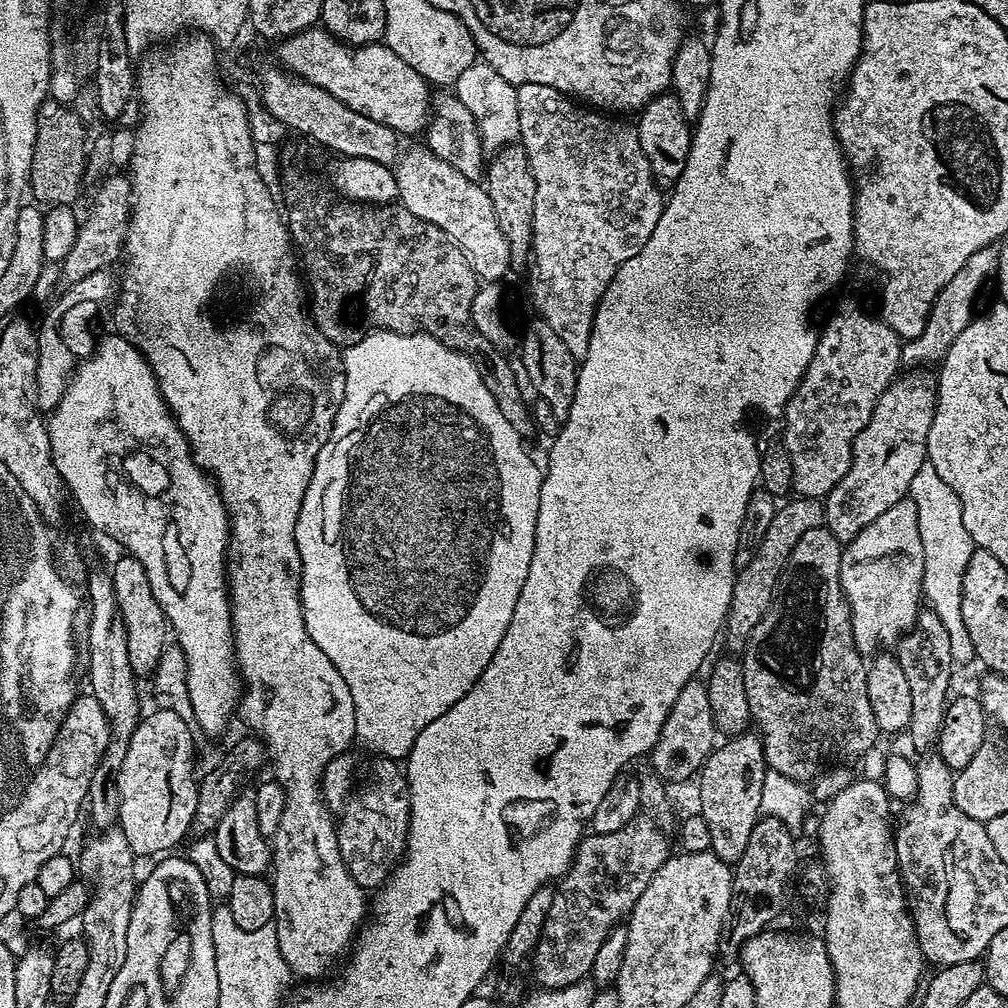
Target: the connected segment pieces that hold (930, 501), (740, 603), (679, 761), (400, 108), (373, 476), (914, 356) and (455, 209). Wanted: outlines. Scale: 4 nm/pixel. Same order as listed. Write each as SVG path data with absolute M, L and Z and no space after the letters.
M927 462L920 467L918 474L914 474L908 496L914 502L914 510L918 510L918 534L922 534L923 599L946 628L953 661L957 665L964 664L975 657L976 651L970 642L970 634L966 634L966 622L962 622L962 578L966 574L966 562L970 562L970 554L974 550L970 530L966 530L962 522L962 502L958 494L946 486L938 470Z
M792 498L784 503L777 507L774 522L770 522L766 529L766 538L762 538L762 542L756 547L754 558L736 574L726 621L726 636L728 632L736 650L743 649L754 626L758 626L758 622L772 605L773 595L780 582L780 573L784 571L784 565L787 564L798 538L802 538L806 530L814 530L824 523L824 505L819 499Z
M693 678L690 682L686 682L686 686L682 686L678 698L674 698L674 706L670 706L670 714L666 722L662 722L662 730L650 753L651 771L672 786L682 783L683 780L690 778L692 780L717 744L718 733L714 714L710 710L707 683L703 679Z
M313 26L293 36L285 36L279 41L278 48L279 63L287 71L334 94L334 98L350 106L350 110L358 110L358 114L366 114L366 118L374 118L374 122L382 122L382 126L390 126L405 137L412 136L415 132L423 133L427 128L430 119L430 85L422 78L422 74L418 74L418 70L414 70L414 66L402 62L402 58L398 58L398 54L394 54L394 50L390 50L387 44L377 42L349 46L343 40L337 40L327 28Z
M369 332L362 338L362 342L343 349L342 359L346 388L342 402L336 409L336 418L340 422L352 420L352 425L349 426L348 432L342 433L340 437L337 435L335 438L329 439L328 443L322 446L316 459L314 474L310 478L310 486L306 486L306 494L302 498L302 506L298 510L298 522L294 526L294 542L298 546L298 554L300 555L300 601L306 622L306 634L310 634L312 641L318 645L318 650L322 650L322 654L326 654L326 658L330 658L330 662L334 662L338 674L342 674L342 678L346 678L346 686L350 686L350 698L354 698L356 740L359 743L364 743L370 751L376 752L372 754L377 757L400 762L407 757L408 752L414 746L414 738L418 738L418 734L422 734L422 730L426 730L426 726L430 726L430 722L434 722L434 718L446 714L446 710L450 710L450 706L454 706L454 702L458 702L458 698L462 698L462 694L466 694L470 690L470 686L474 686L474 682L478 682L482 670L486 670L490 658L494 658L494 650L498 650L498 642L502 642L502 634L506 634L506 626L510 626L514 605L518 602L518 594L522 594L522 585L526 582L524 552L534 552L536 528L532 525L532 467L537 464L537 461L533 457L528 457L529 445L521 436L514 434L510 422L506 422L502 410L498 410L493 396L490 395L490 390L486 390L486 382L482 382L482 378L478 374L474 362L470 362L470 358L466 358L462 353L447 348L442 341L435 340L433 336L423 332L409 332L407 334Z
M995 247L978 250L970 258L970 262L966 262L966 266L962 266L962 270L958 270L958 274L954 274L954 278L950 278L950 282L946 282L946 286L942 286L942 290L930 310L926 330L922 330L922 334L918 334L918 338L903 341L900 349L900 363L905 369L916 368L919 364L936 366L943 361L950 346L954 346L954 338L958 338L958 334L962 334L962 330L966 330L968 323L974 319L972 307L976 304L976 295L979 294L980 287L987 280L989 283L990 278L995 277L997 263L998 252Z
M420 142L401 151L394 171L396 194L404 209L445 232L449 240L462 250L466 262L481 281L503 281L512 259L506 234L502 234L502 226L498 226L494 202L490 202L487 187L460 174Z

